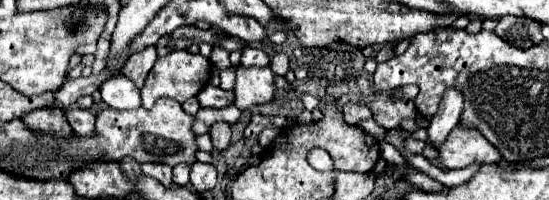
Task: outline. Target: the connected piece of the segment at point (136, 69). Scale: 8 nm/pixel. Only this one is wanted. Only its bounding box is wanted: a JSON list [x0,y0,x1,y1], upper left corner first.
[122,46,158,88]

